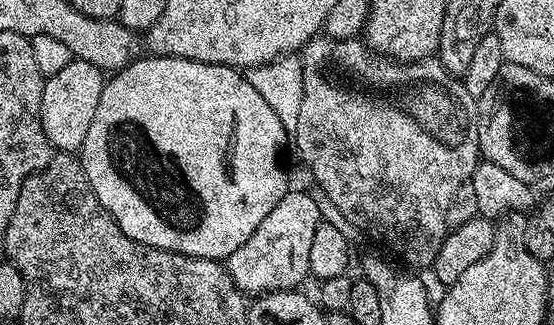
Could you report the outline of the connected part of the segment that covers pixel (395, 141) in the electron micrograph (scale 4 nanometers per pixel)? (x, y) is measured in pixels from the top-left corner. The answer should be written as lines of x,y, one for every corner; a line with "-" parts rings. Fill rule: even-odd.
316,36
305,43
298,57
303,65
303,95
301,113
297,115
297,132
293,135
293,146
295,142
295,150
299,153
300,160
311,169
311,174
315,177
314,185
323,189
325,196
337,208
337,212
341,212
341,216
345,216
345,220
349,220
356,231
364,230
369,237
384,242
396,254
394,255
396,259
404,258
408,262
406,263
408,267
434,267
435,257
449,229
447,224
449,204
457,188
471,181
471,173
477,169
481,161
477,136
478,101
468,92
465,84
456,75
449,73
435,56
423,58
419,62
396,62
394,58
385,58
375,53
366,41
359,38
337,40

